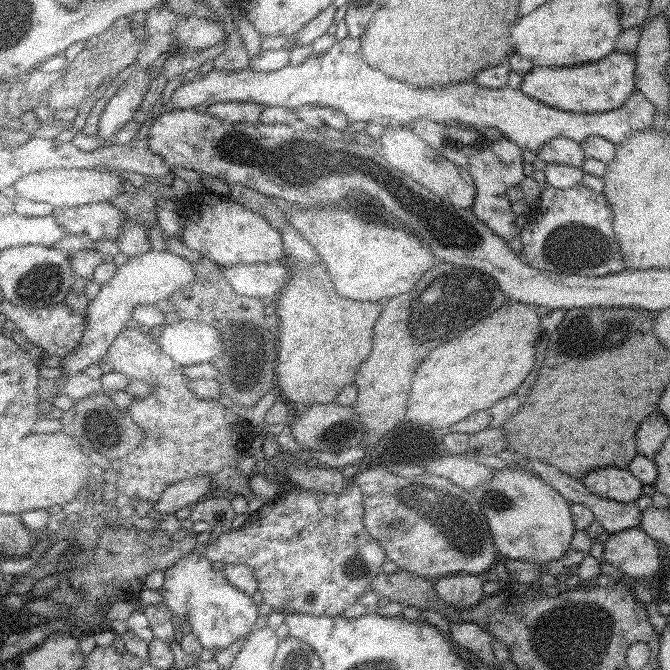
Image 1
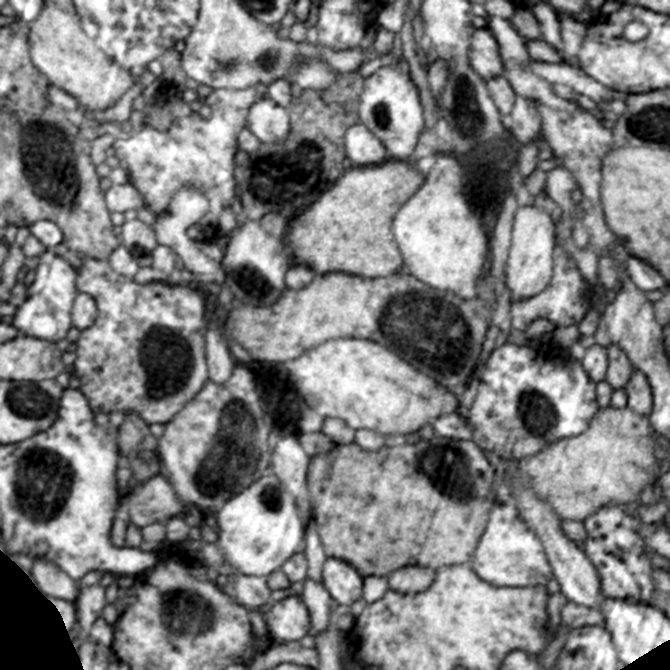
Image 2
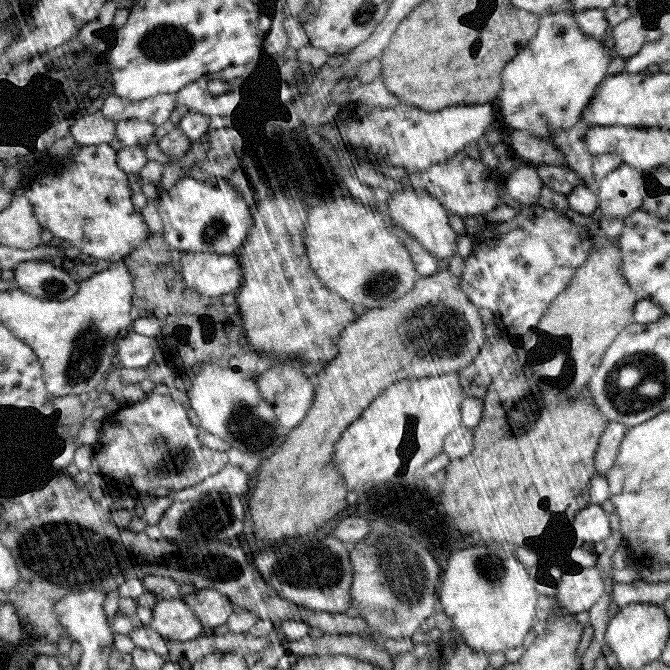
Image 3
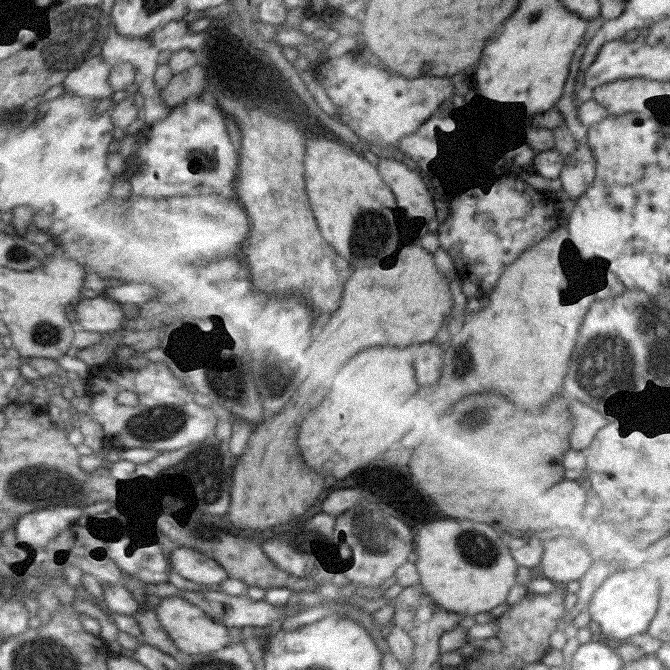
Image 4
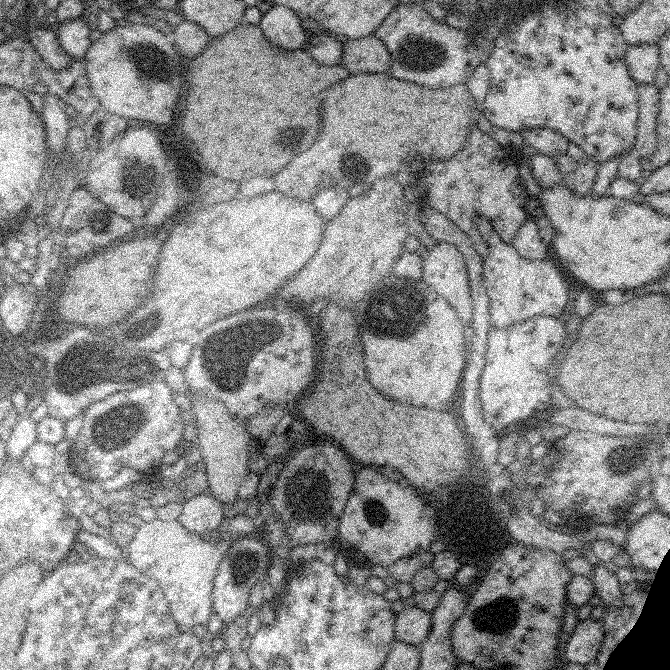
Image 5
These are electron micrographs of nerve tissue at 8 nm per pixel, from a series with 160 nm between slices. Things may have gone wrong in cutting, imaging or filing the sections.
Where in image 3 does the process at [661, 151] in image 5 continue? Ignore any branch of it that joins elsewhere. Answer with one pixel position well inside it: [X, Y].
[641, 149]

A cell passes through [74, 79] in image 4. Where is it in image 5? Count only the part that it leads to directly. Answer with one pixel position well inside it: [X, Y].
[401, 664]

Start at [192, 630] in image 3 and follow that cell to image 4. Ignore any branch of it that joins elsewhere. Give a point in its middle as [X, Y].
[140, 558]

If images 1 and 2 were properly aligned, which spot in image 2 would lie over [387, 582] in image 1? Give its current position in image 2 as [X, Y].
[147, 438]

